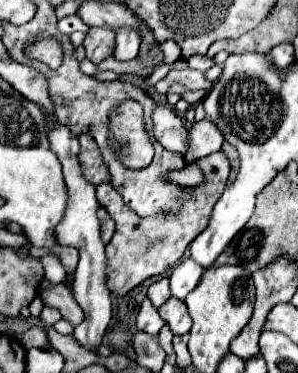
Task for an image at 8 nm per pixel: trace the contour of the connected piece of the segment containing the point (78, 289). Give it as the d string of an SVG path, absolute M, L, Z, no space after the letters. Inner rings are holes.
M46 116L46 124L52 124L48 130L48 140L50 140L50 148L52 152L58 156L60 164L62 164L62 174L64 174L64 184L68 190L68 204L66 204L66 212L62 222L56 226L54 230L54 240L60 246L74 246L80 250L80 262L78 268L74 272L74 282L72 282L72 290L74 290L74 298L76 302L82 306L86 320L74 328L74 338L78 340L80 346L84 346L86 350L96 352L96 348L102 344L102 336L108 328L108 322L112 318L112 300L110 300L110 292L106 288L106 256L104 256L104 242L100 240L100 222L96 218L96 210L98 210L98 202L96 202L96 186L90 184L80 170L78 164L78 152L80 152L80 144L78 144L78 136L74 136L64 124L60 124L58 120L52 120L50 116Z

